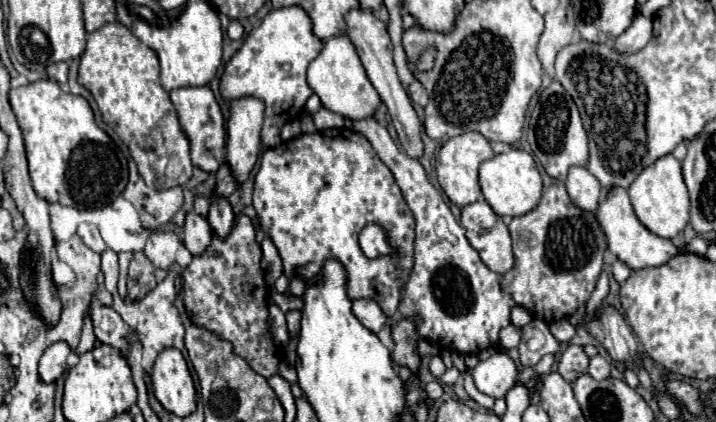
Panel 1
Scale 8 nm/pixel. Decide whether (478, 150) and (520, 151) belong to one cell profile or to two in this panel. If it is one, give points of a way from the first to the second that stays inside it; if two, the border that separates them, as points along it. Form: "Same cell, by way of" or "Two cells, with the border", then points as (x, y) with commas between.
Two cells, with the border (482, 199), (483, 193), (479, 184), (479, 166), (484, 161), (491, 159), (495, 155), (495, 152), (491, 147), (490, 141)

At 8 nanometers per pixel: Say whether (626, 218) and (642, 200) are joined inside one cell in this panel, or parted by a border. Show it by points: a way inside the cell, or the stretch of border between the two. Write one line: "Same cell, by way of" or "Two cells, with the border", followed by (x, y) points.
Two cells, with the border (627, 188), (634, 213), (640, 219), (640, 223), (652, 231), (652, 233), (666, 239), (671, 239)

